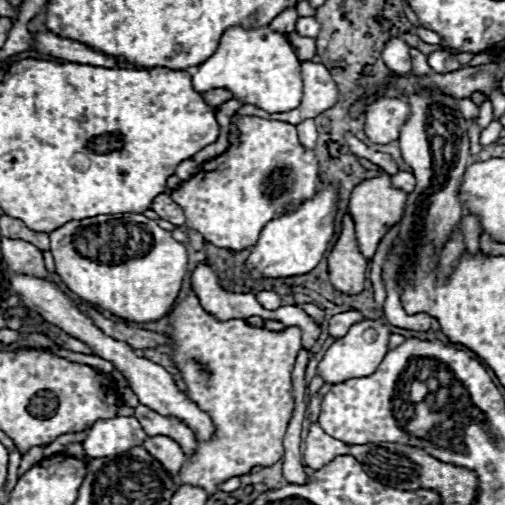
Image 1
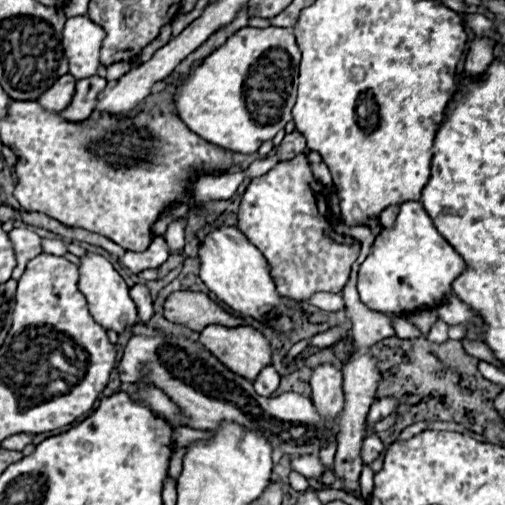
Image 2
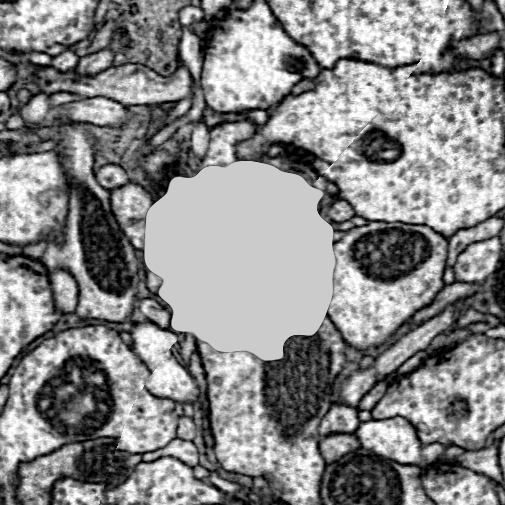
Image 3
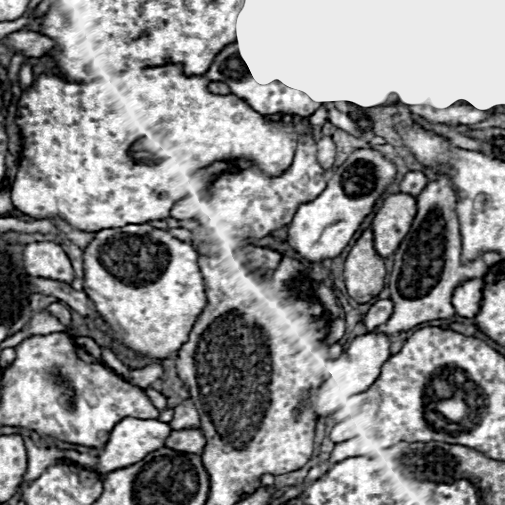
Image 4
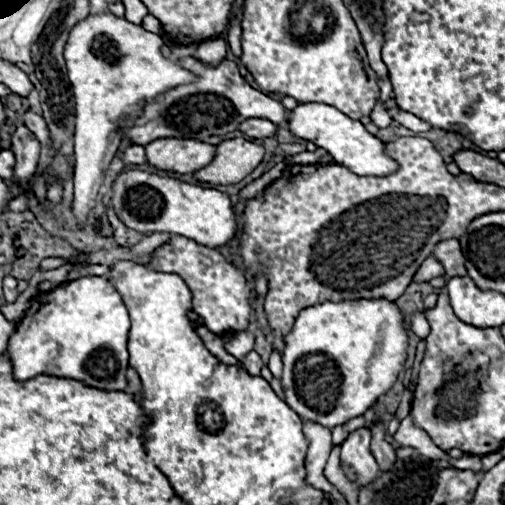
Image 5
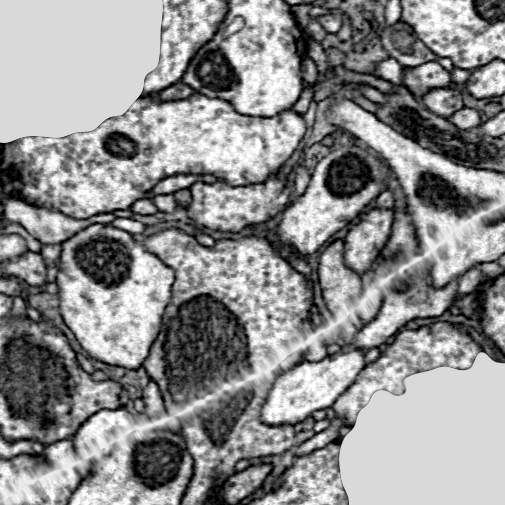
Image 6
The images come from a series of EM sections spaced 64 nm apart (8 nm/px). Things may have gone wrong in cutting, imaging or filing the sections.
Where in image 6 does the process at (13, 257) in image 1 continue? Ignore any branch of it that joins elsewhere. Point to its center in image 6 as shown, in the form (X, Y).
(32, 268)

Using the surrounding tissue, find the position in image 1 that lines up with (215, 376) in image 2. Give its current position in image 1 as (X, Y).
(406, 232)

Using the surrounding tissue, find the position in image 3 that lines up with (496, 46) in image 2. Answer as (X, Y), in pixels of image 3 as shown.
(477, 36)

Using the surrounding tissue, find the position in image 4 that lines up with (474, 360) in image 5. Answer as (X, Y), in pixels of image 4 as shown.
(84, 412)

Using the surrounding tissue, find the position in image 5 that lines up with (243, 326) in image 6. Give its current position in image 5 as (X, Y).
(318, 225)

